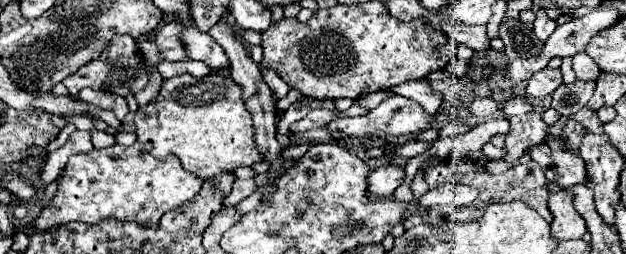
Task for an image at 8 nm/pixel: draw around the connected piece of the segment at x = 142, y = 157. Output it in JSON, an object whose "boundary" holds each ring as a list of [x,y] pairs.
{"boundary":[[[137,142],[131,146],[115,144],[105,150],[93,148],[87,154],[69,158],[61,175],[59,190],[28,227],[43,231],[67,222],[85,222],[91,226],[105,218],[115,218],[157,228],[161,216],[195,198],[201,184],[203,180],[199,176],[183,170],[177,156],[167,156],[165,160],[155,158],[141,152],[141,144]]]}

